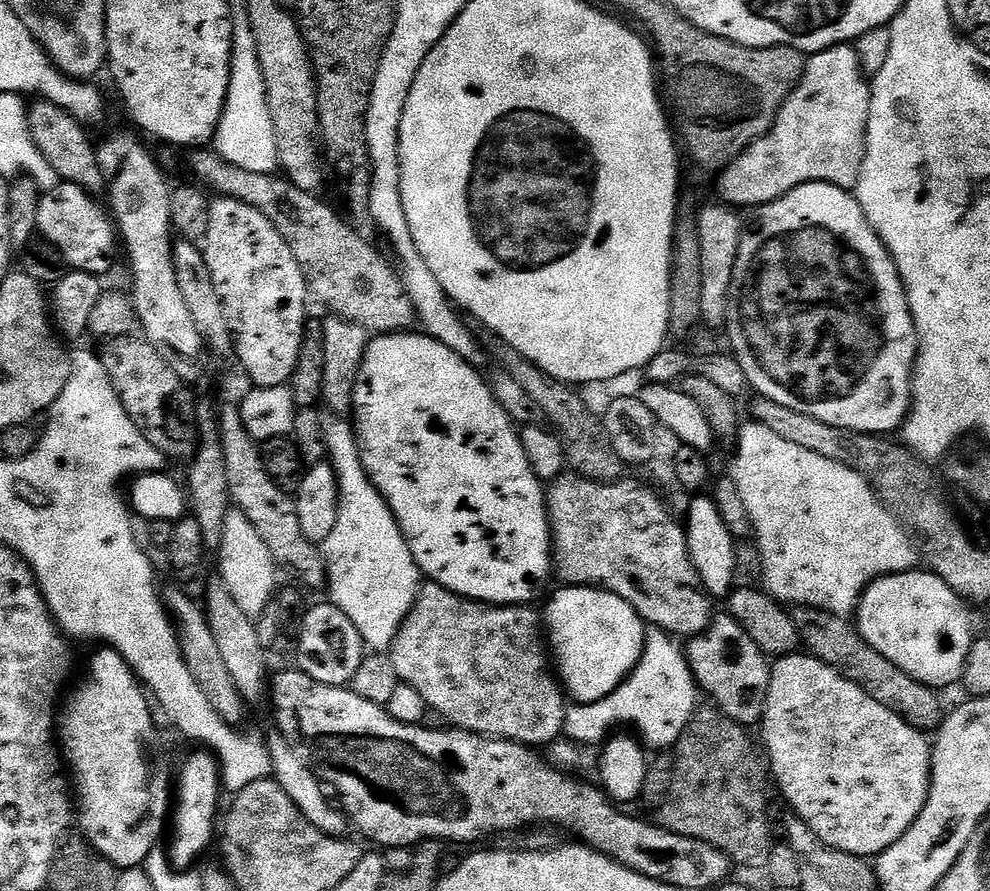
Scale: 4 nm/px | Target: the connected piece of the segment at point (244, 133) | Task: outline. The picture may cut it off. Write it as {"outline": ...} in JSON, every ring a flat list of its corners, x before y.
{"outline":[[240,22,232,29,232,69,228,97,224,113,216,128,214,151,226,162,254,174,273,174,280,168,278,142,274,134,274,122,270,118,270,106,264,93,262,66,258,62,256,39,247,23]]}

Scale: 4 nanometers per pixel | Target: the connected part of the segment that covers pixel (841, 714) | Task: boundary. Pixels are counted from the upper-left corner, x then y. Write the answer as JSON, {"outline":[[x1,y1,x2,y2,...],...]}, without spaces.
{"outline":[[811,654,800,655,781,656,771,665,772,681,762,721,765,748,763,751,766,753,767,763,770,765,771,779,774,781,775,787,776,784,780,787,785,802,792,807,789,809,795,815,800,816,802,822,806,822,806,826,810,826,810,830,814,830,814,834,818,834,818,838,822,838,822,842,826,842,826,846,830,846,834,850,842,850,846,854,875,858,890,846,894,846,894,842,898,842,902,838,902,834,906,834,906,830,910,830,910,826,916,821,918,814,922,814,928,801,928,791,932,785,932,744,929,737,919,728,914,727,913,724,907,724,903,716,882,706,882,702,870,698,870,694,866,694,866,690,862,690,854,682,850,682,836,668,831,668,829,664,824,664]]}

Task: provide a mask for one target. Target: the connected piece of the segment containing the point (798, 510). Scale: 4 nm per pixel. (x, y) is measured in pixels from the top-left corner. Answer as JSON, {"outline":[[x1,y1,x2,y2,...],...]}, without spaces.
{"outline":[[755,422,745,423,741,427,740,434,734,441,734,447,736,447,736,457,732,460,733,482,731,483,738,494,742,494,742,503,746,505,746,512,750,514,754,541,756,540,757,546,760,547,760,568,764,571,765,584,763,587,773,600,779,600,785,606,817,608,835,616,848,618,859,608,861,596,878,578,893,576,895,572,910,572,917,567,918,552,908,533,900,527,900,523,876,499,875,490,854,470,850,470,830,458,822,458,822,454,802,450,802,446,794,446,794,442,786,442,786,438,778,438,778,434,774,434,774,430,766,430,766,426]]}

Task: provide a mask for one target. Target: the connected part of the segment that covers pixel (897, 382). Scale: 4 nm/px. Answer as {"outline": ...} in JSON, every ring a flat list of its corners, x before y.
{"outline":[[803,184,782,198,763,205,755,216,756,225,749,227,740,237,726,321,726,333,728,332,728,340,732,343,731,355,741,364,749,385,753,389,757,388,760,391,757,393,763,399,773,400,778,406,790,406,790,410,798,410,798,414,810,414,810,418,818,418,818,422,826,422,830,426,873,434,892,434,895,428,897,431,907,420,912,406,912,377,918,347,916,323,912,320,908,294,900,281,900,271,892,261,886,245,880,241,880,235,870,226,855,195,833,184]]}

